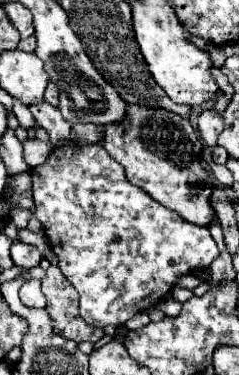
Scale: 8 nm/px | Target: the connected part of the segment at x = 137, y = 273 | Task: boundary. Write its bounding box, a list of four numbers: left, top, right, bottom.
[30,142,218,328]

